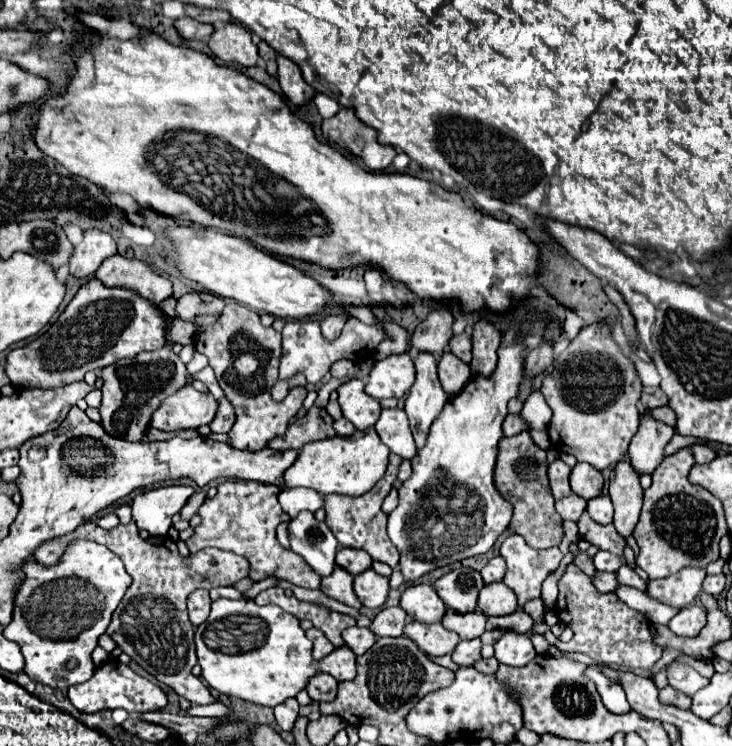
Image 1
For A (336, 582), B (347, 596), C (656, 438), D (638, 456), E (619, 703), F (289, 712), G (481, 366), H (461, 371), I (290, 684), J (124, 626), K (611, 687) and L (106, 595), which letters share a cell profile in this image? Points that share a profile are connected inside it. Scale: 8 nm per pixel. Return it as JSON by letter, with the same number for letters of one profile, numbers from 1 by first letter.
{"A":1,"B":1,"C":2,"D":2,"E":3,"F":4,"G":5,"H":6,"I":7,"J":8,"K":3,"L":9}

